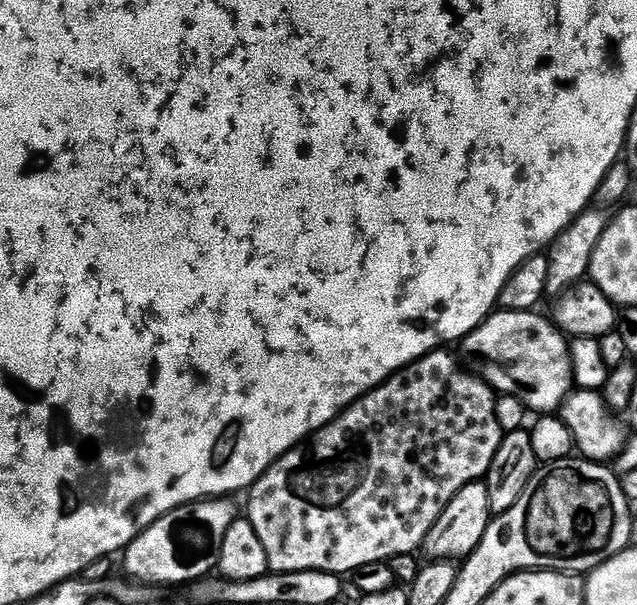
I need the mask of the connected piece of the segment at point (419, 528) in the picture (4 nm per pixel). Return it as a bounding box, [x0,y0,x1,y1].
[246,349,505,577]

